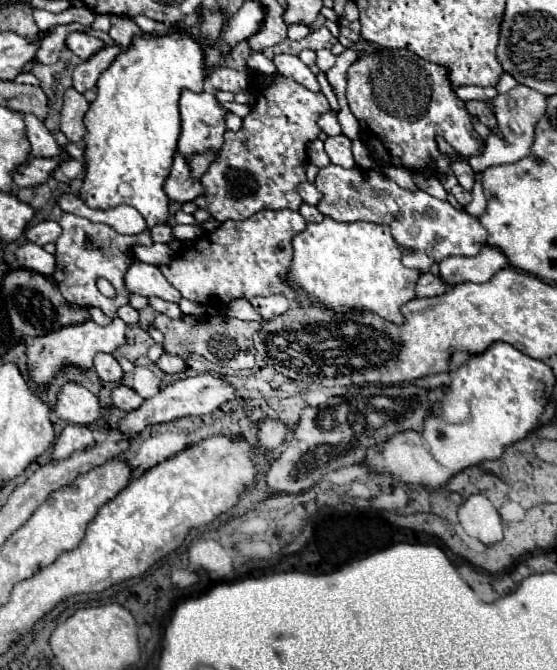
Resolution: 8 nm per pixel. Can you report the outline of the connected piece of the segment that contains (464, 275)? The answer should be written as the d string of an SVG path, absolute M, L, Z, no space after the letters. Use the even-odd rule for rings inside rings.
M485 246L477 256L449 256L441 260L439 274L441 278L455 286L461 282L487 282L499 270L509 268L509 258L497 246Z

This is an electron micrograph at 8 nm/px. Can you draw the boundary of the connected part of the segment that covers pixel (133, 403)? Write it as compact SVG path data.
M115 386L113 388L113 394L111 394L111 400L117 408L125 410L125 412L131 412L131 410L137 410L141 404L143 404L143 398L129 386Z

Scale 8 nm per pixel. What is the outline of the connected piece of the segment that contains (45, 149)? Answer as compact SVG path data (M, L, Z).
M25 114L25 138L29 140L29 154L39 156L39 158L53 158L59 156L61 148L57 146L55 136L45 128L41 120L37 120L33 114Z

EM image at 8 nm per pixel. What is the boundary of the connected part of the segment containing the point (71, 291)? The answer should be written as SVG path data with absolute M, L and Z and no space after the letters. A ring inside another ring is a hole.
M65 214L59 220L63 234L59 236L59 240L55 242L57 252L55 252L55 274L53 280L57 282L57 286L61 288L61 294L65 296L65 300L69 300L71 304L79 304L79 306L99 306L107 316L115 316L117 308L127 304L129 292L125 290L123 284L123 276L127 272L127 268L135 262L135 256L131 254L131 246L133 244L153 244L151 242L151 232L145 230L141 234L129 236L129 234L119 234L117 230L113 230L107 224L93 224L85 218L77 218L75 214ZM103 276L107 278L113 286L115 286L115 298L105 298L97 286L95 280Z

